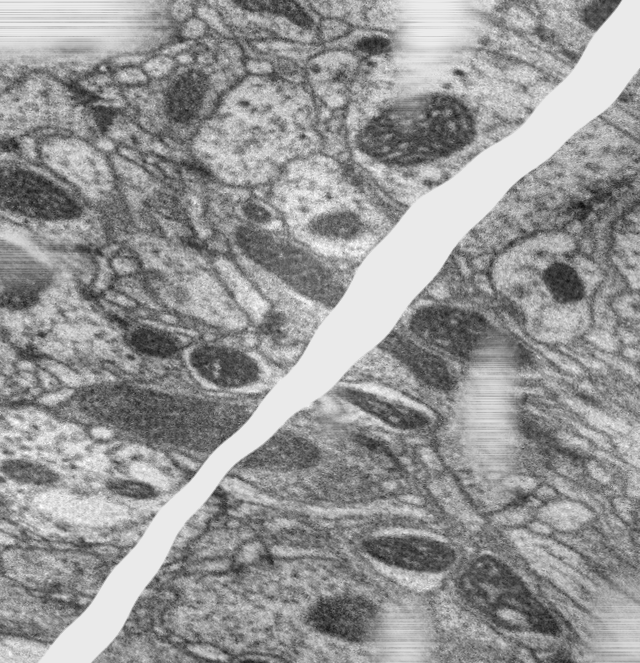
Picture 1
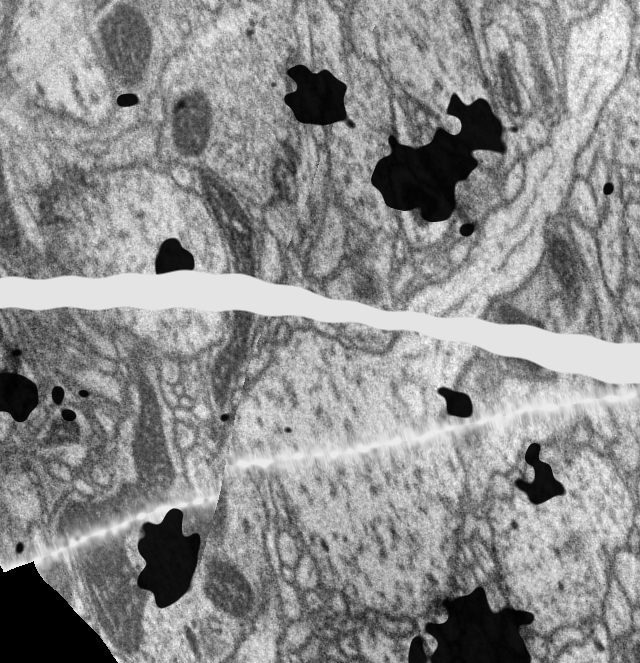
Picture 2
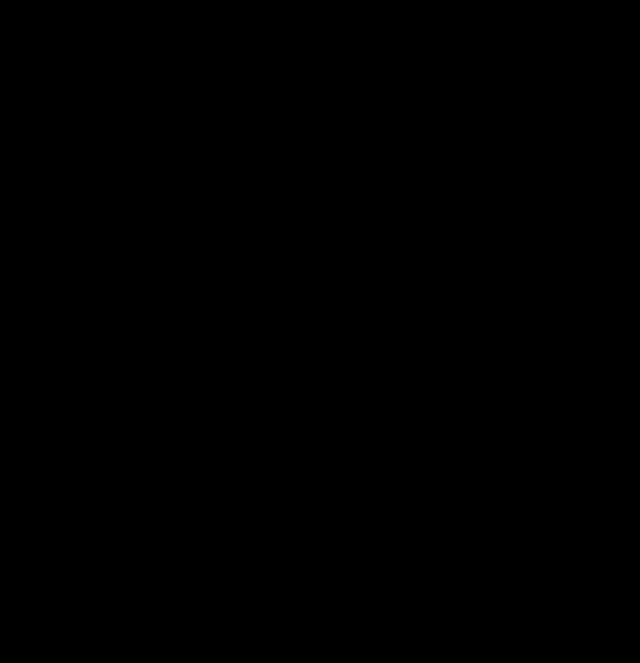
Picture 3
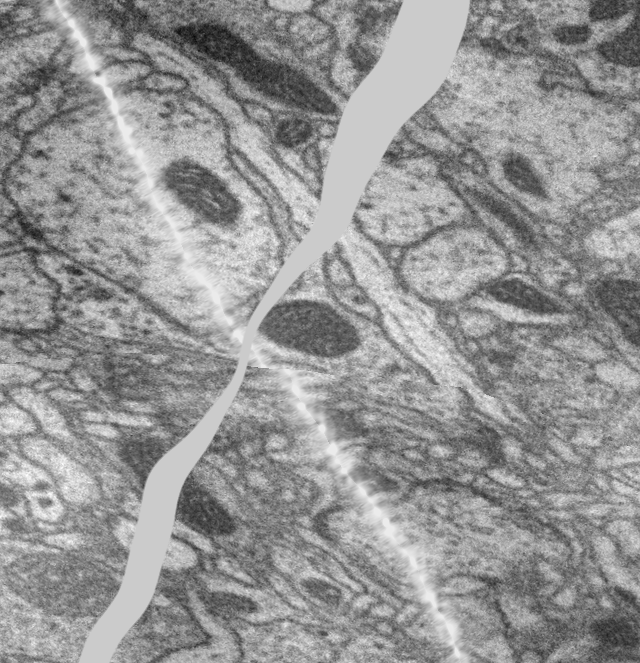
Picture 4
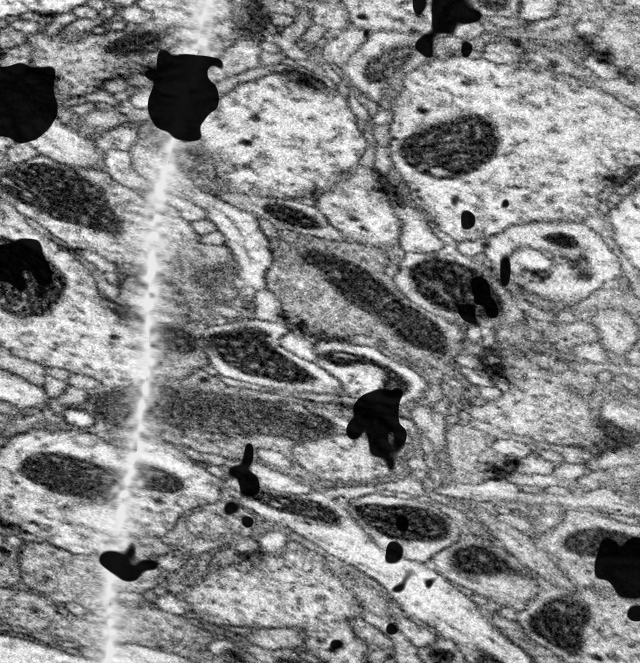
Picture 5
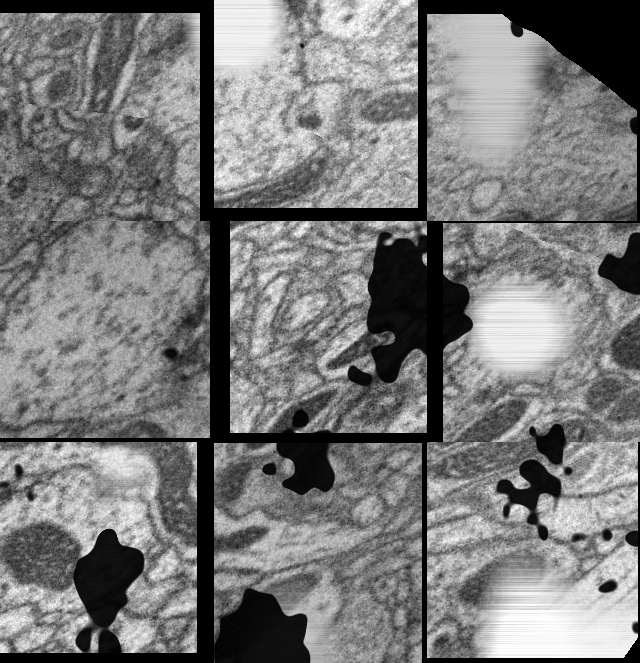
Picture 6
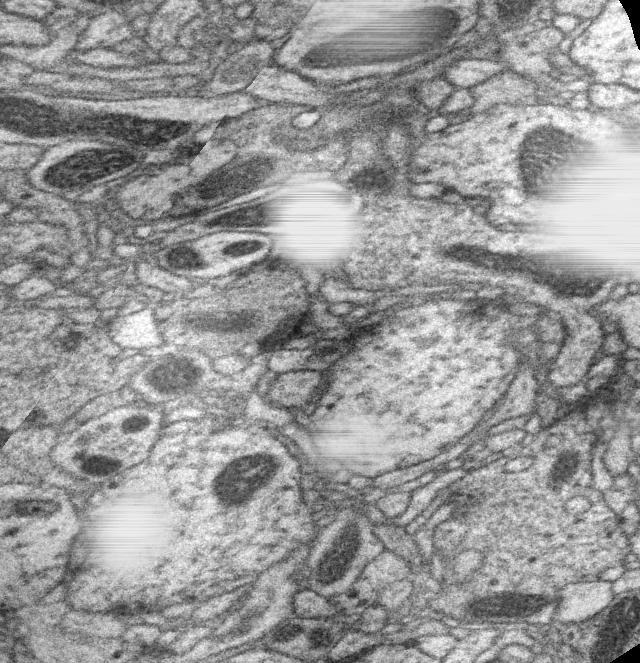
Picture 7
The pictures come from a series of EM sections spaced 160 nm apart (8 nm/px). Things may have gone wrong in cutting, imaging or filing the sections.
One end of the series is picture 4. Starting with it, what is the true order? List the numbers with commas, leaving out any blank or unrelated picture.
4, 2, 6, 7, 5, 1

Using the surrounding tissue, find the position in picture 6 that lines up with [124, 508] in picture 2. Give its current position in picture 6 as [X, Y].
[22, 155]

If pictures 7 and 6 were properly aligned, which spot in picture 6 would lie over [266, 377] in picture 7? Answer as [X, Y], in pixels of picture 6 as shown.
[266, 244]

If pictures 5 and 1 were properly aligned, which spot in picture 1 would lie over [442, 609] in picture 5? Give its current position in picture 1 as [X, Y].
[437, 633]

